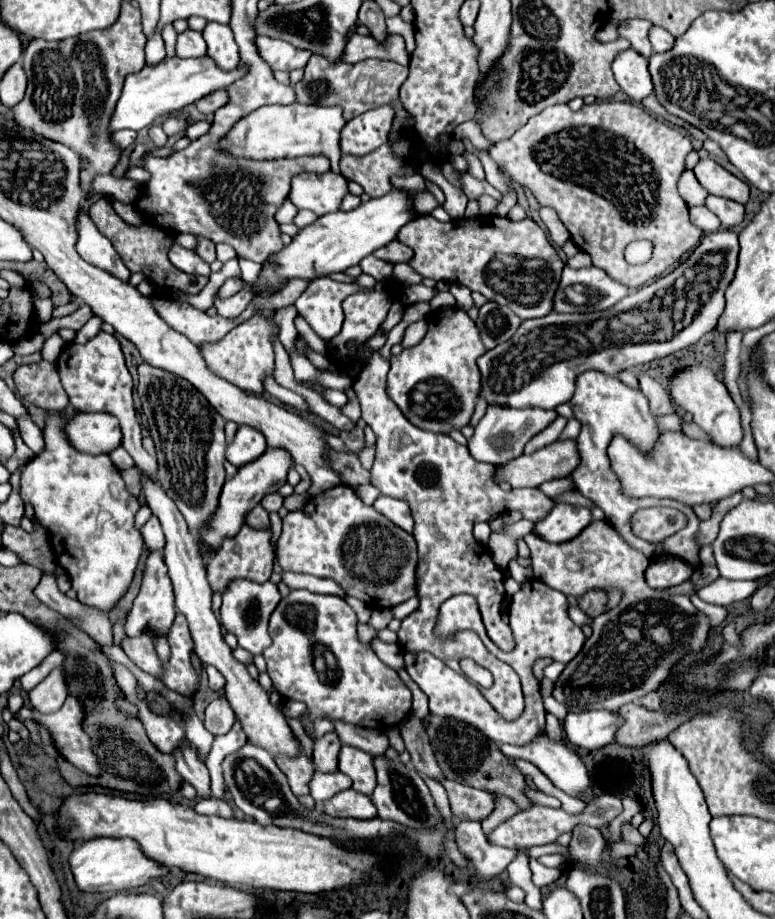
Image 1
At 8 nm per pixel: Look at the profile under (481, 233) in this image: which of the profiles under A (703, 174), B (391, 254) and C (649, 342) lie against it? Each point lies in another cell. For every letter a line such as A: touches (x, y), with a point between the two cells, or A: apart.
A: apart
B: touches (408, 246)
C: touches (538, 317)

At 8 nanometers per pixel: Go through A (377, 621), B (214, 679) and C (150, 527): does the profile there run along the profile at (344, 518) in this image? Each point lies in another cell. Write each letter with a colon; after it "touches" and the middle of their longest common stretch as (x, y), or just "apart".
A: touches (381, 607)
B: apart
C: apart

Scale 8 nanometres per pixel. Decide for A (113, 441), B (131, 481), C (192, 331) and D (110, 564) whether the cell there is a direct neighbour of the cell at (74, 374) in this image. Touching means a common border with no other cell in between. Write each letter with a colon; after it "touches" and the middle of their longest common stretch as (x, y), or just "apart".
A: touches (113, 415)
B: touches (138, 469)
C: apart
D: touches (74, 408)

